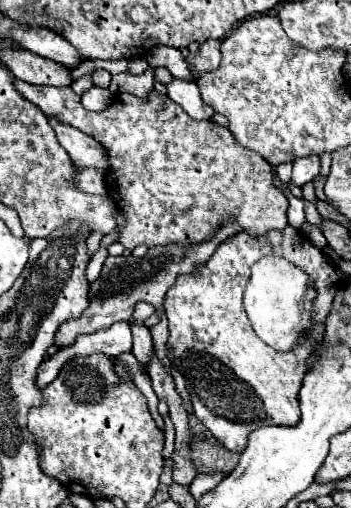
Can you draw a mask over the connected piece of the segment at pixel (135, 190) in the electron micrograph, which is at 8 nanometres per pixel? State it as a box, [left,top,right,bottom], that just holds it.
[16,80,288,250]

